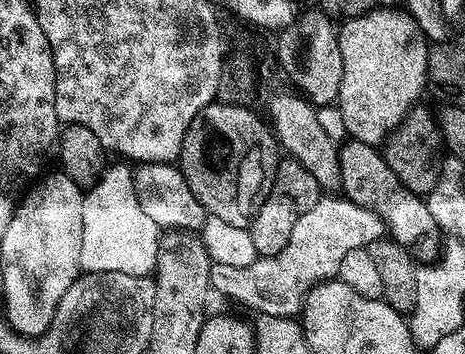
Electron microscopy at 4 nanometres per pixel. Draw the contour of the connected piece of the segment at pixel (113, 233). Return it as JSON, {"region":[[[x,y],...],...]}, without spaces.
{"region":[[[108,165],[103,173],[95,179],[94,186],[84,193],[79,268],[80,271],[86,272],[88,275],[109,272],[150,275],[156,269],[161,227],[153,224],[153,220],[149,220],[148,214],[145,213],[145,208],[141,208],[135,191],[135,175],[132,167],[130,165],[127,166]]]}

